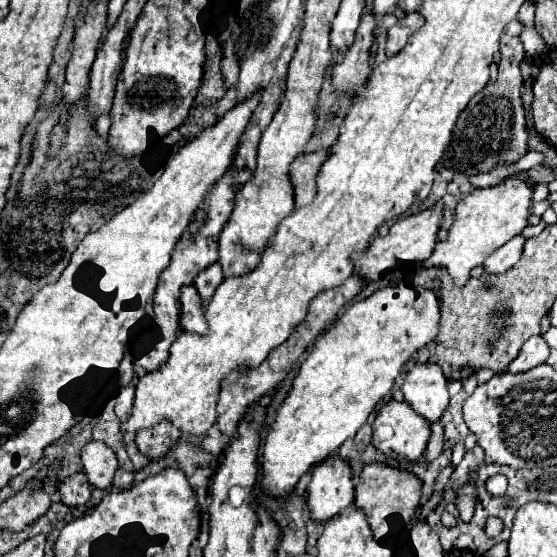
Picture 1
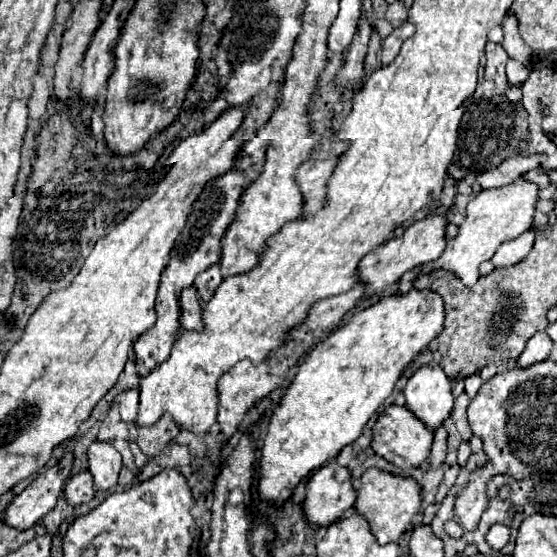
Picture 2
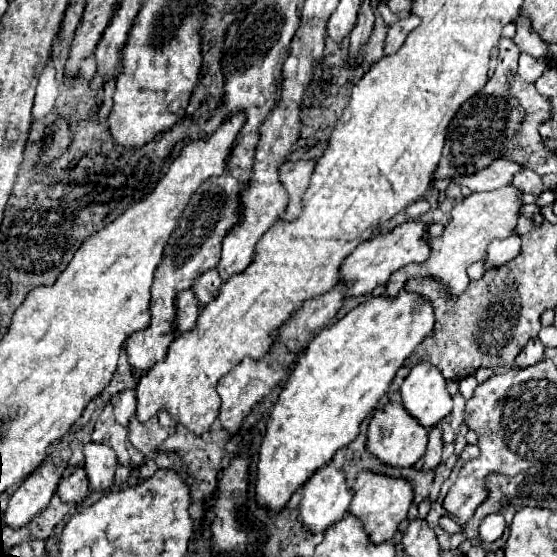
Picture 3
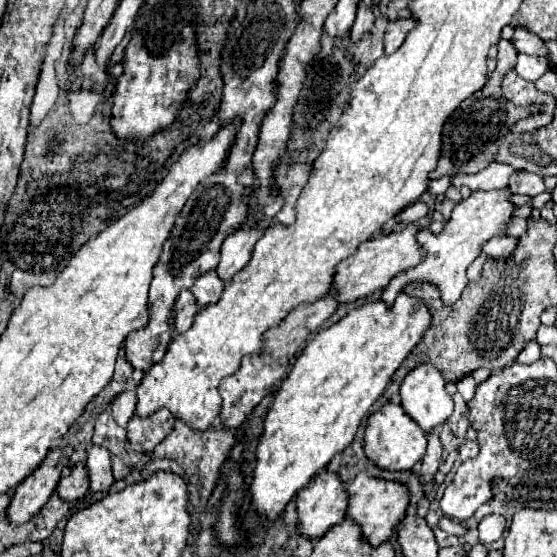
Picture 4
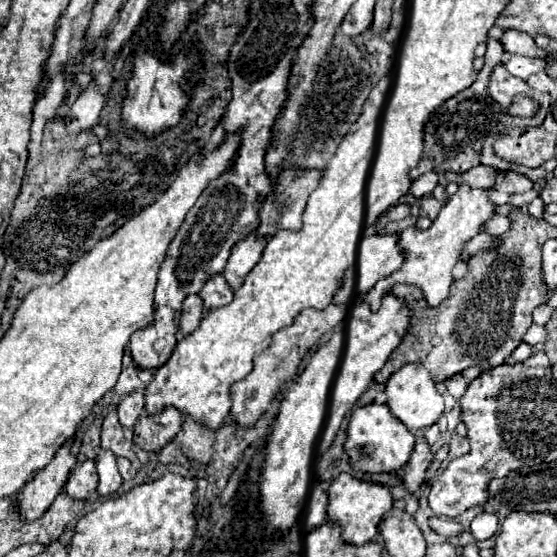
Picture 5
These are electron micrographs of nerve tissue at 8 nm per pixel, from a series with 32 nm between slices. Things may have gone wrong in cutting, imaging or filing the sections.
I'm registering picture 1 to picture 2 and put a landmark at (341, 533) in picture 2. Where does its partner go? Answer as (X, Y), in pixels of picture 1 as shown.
(339, 533)

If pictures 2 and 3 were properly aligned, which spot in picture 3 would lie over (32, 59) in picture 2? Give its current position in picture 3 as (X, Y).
(43, 57)

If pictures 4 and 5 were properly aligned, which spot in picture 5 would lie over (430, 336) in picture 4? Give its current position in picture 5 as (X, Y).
(418, 334)

